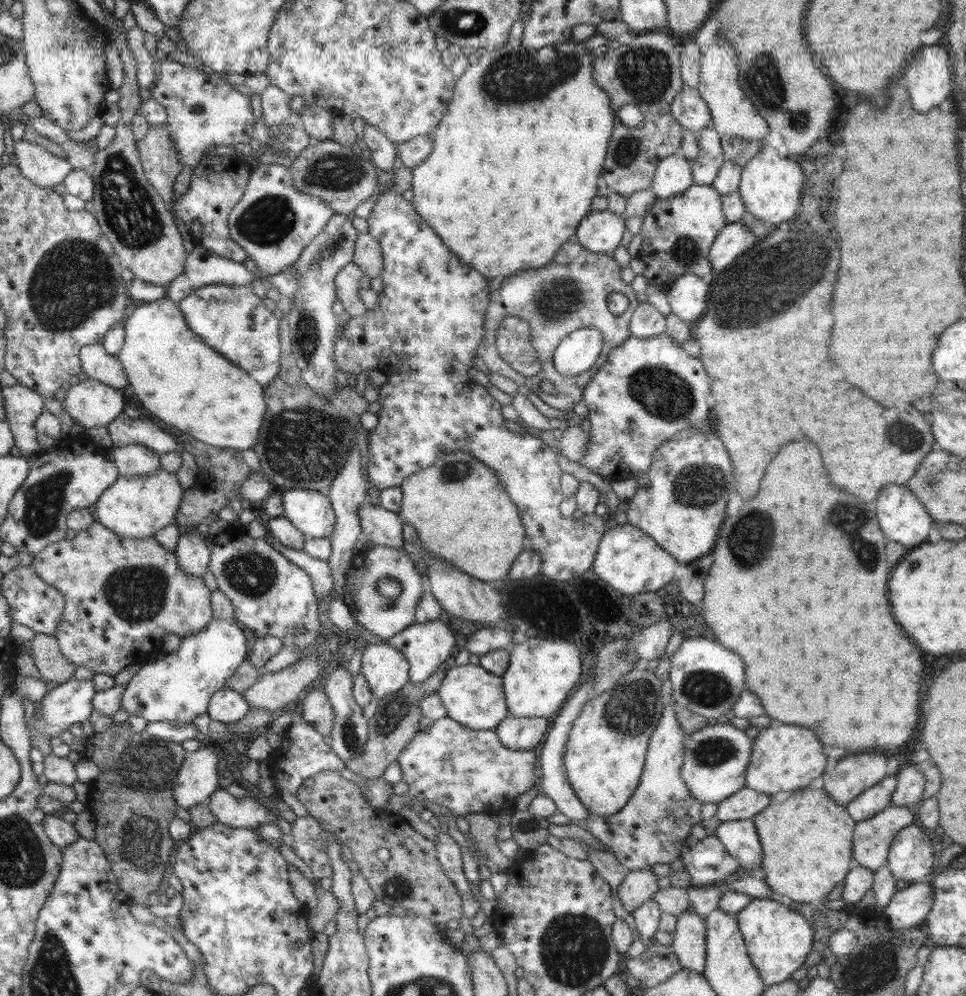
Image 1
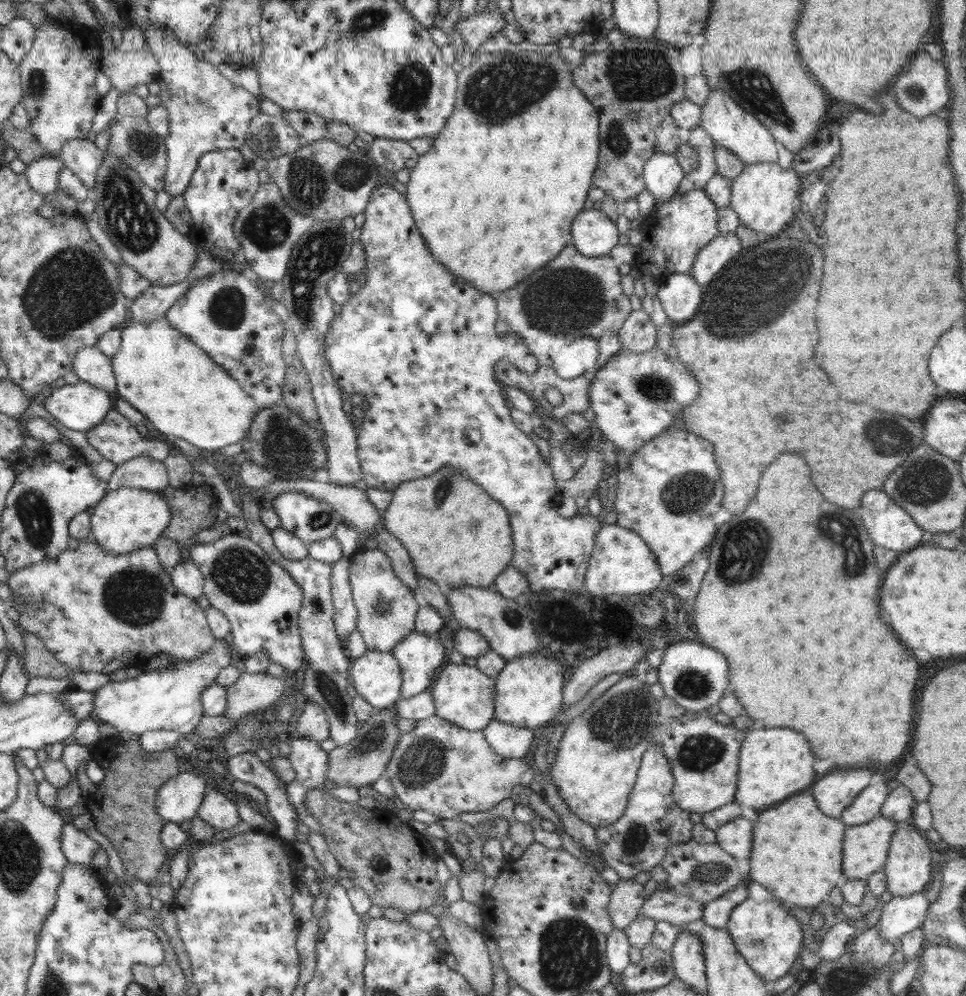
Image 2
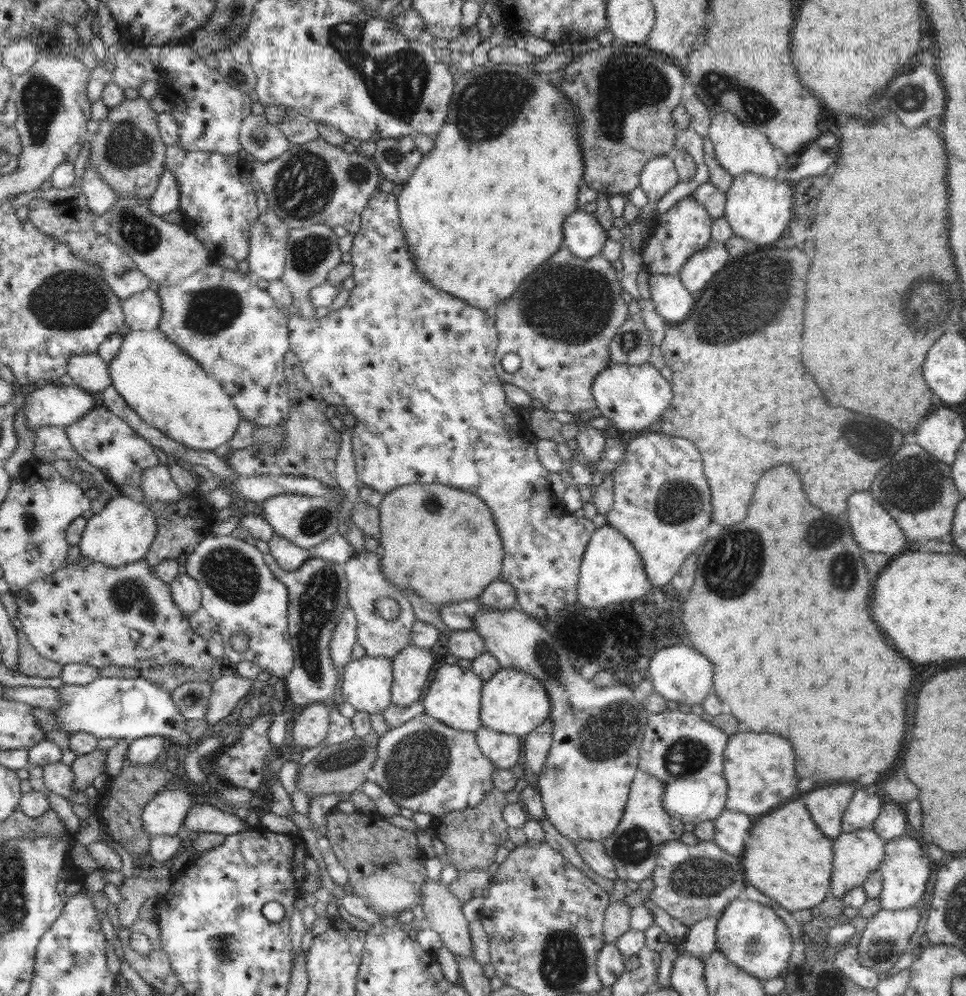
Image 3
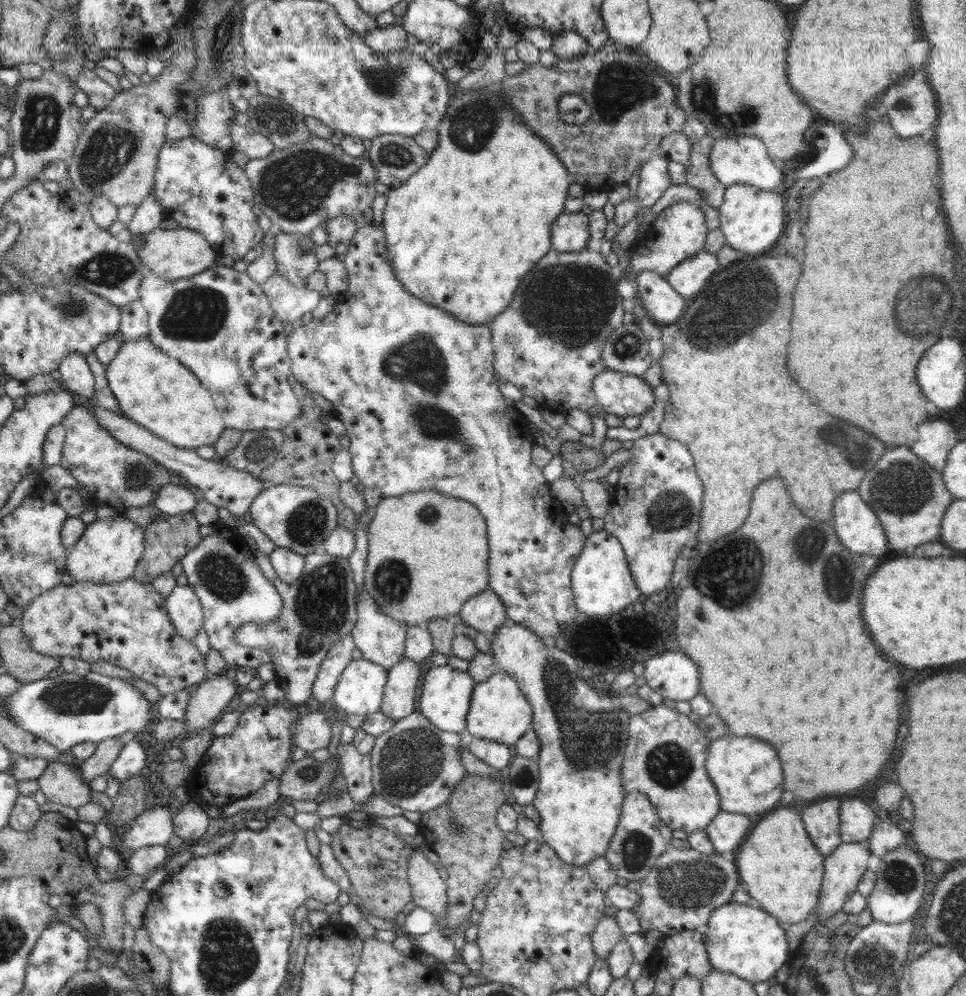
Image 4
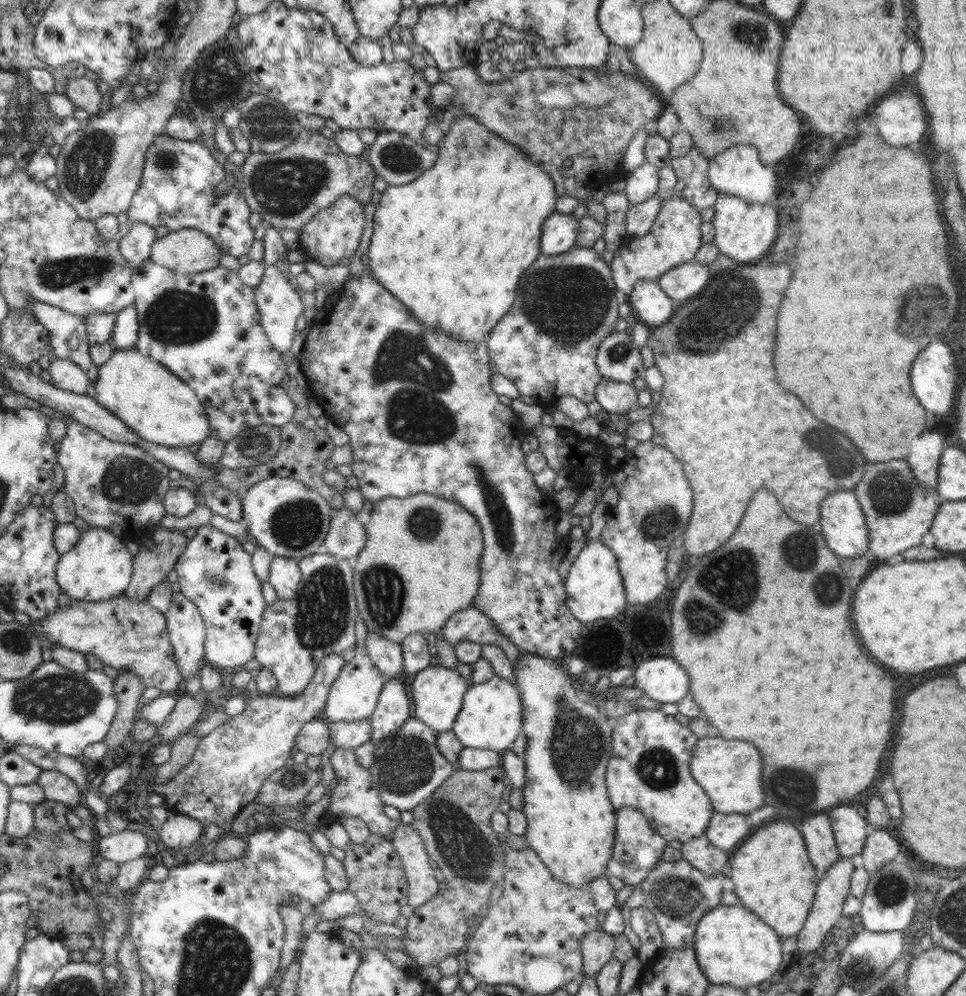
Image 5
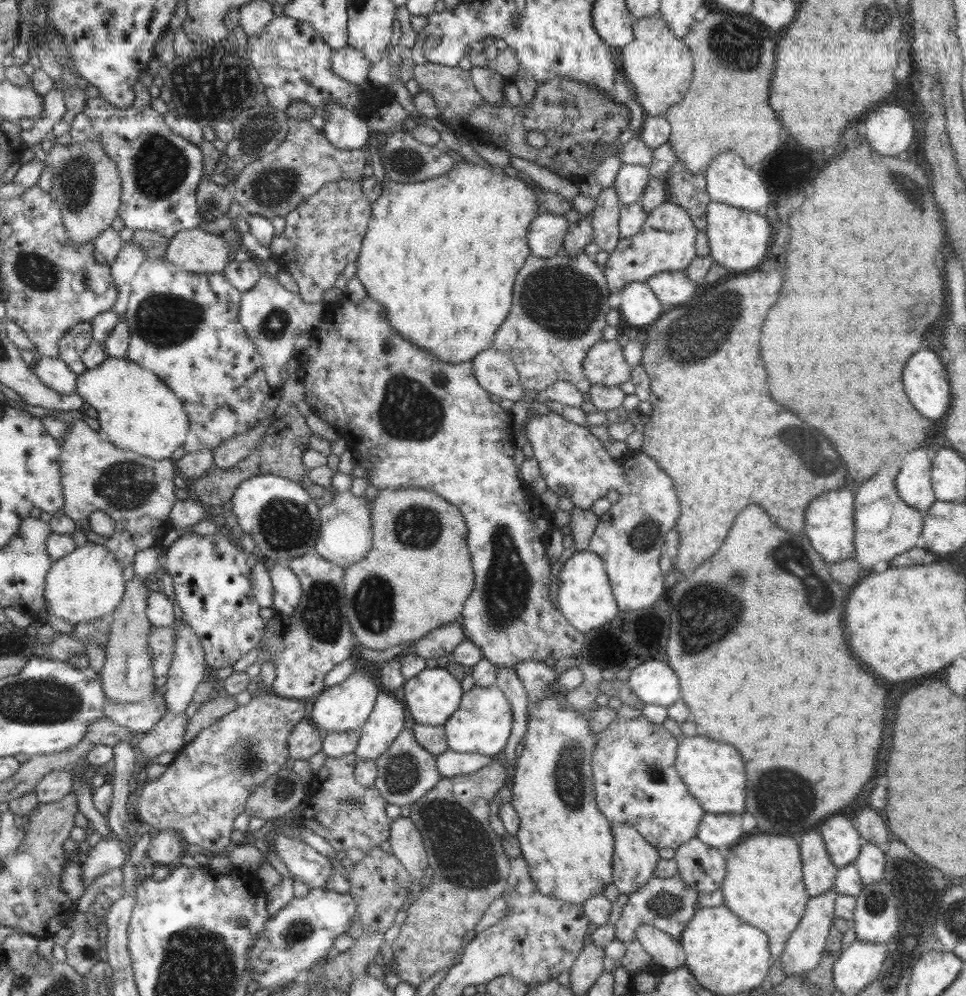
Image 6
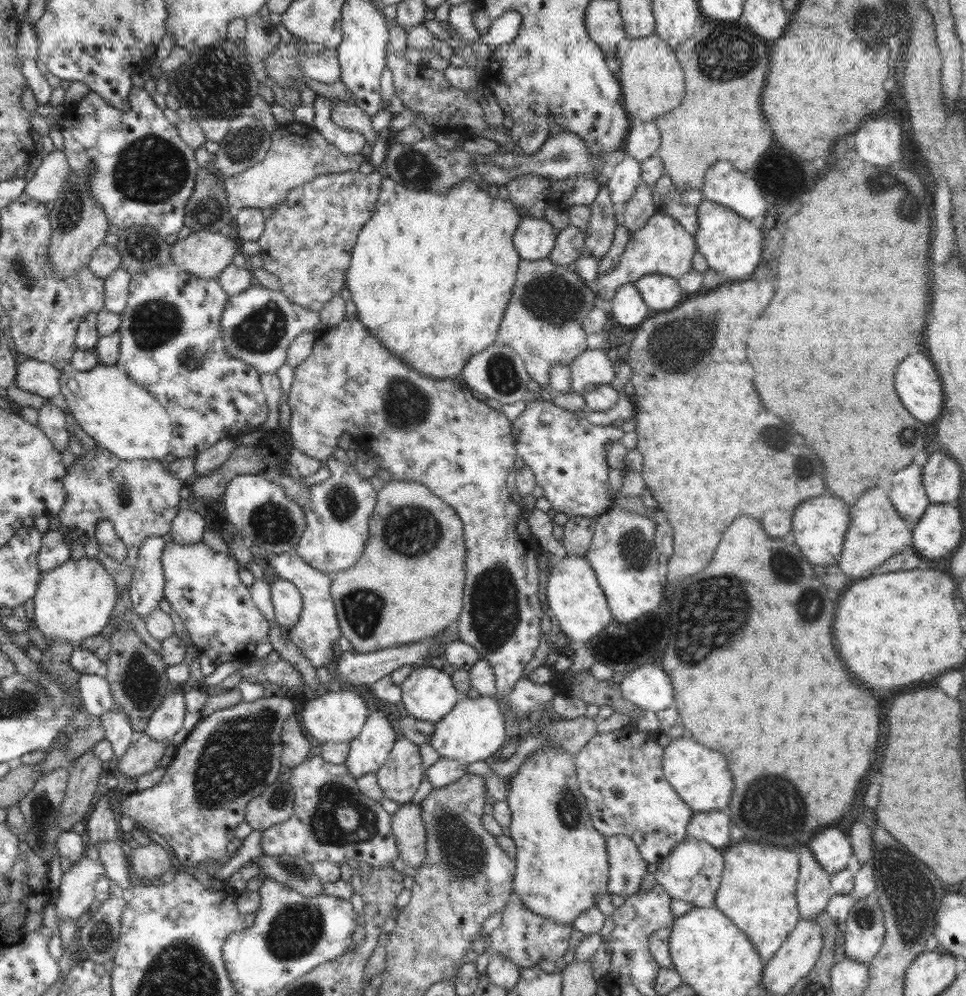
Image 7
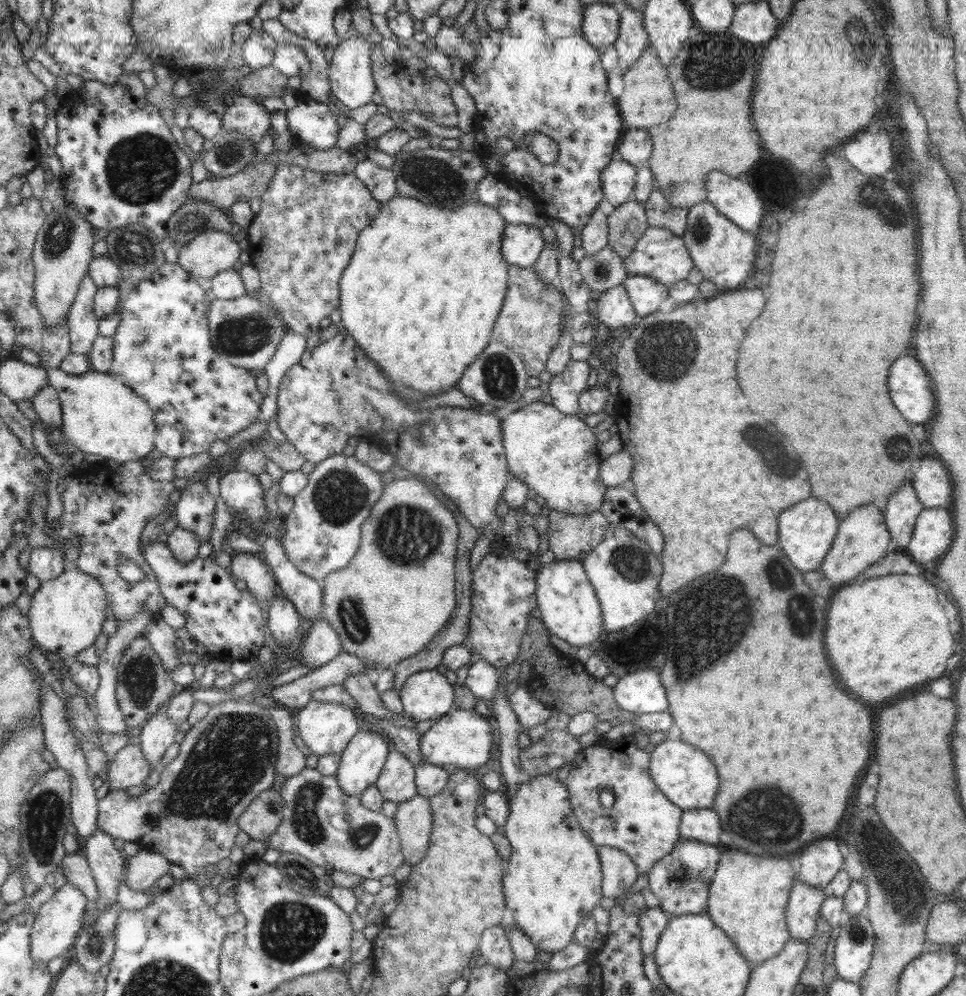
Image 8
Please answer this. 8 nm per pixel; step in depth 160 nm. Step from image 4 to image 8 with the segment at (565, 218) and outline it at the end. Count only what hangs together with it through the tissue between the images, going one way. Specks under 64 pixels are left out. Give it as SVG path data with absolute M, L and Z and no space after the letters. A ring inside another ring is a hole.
M507 224L501 238L504 260L520 268L532 267L540 258L546 243L540 228L526 224Z

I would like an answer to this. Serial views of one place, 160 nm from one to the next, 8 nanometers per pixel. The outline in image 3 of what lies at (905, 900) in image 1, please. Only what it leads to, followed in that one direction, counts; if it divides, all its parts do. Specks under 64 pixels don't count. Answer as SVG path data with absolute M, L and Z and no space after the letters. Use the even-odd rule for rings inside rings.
M914 906L904 910L884 910L881 908L876 915L869 919L866 929L858 938L859 963L875 970L879 974L880 980L896 974L899 971L896 968L898 958L906 950L908 940L918 928L918 922L920 922L920 913Z

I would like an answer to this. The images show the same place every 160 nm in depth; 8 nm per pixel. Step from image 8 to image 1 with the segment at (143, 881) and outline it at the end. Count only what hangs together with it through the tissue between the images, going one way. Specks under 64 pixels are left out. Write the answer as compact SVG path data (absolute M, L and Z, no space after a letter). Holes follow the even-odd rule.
M218 787L206 803L217 822L234 828L256 829L265 824L277 824L277 817L266 806L249 795L238 799Z

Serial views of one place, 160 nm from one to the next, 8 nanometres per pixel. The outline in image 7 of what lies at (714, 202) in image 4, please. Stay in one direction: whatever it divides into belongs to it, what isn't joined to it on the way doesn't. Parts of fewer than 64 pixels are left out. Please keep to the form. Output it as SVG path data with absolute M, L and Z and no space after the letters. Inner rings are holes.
M663 175L652 189L657 208L673 216L693 235L697 229L697 208L705 198L702 189L678 190L667 175Z

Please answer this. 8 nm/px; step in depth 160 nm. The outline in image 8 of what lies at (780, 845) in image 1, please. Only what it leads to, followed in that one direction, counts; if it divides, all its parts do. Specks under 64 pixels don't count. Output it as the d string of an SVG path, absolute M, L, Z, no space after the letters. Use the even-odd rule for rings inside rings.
M723 849L717 864L716 876L712 878L709 888L707 914L714 924L721 928L726 936L736 945L740 954L756 967L771 958L774 958L791 939L786 926L785 910L787 909L789 894L796 880L791 864L792 858L764 858L752 856L736 849Z

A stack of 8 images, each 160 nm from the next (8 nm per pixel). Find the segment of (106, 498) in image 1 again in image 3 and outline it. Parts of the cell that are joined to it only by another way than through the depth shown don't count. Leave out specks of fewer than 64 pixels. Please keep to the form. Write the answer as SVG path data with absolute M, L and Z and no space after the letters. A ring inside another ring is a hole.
M125 491L112 495L102 511L94 513L87 520L82 538L77 545L80 547L81 556L88 560L101 562L105 566L124 566L128 562L145 558L158 530L158 522L147 500L144 503L134 501L126 496Z

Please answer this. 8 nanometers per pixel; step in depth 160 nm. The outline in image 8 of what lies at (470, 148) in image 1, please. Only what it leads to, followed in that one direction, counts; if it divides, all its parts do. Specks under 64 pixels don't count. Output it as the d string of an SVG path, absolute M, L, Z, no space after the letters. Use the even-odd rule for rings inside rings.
M394 194L392 199L382 203L381 211L377 214L377 217L361 230L360 236L357 238L354 255L352 255L350 263L345 267L339 280L341 325L343 326L342 329L356 341L361 352L372 362L375 362L391 382L410 386L410 388L415 388L418 392L424 394L441 394L452 389L462 378L468 366L482 354L482 351L490 342L491 332L501 311L507 291L508 267L510 264L504 260L501 246L501 238L506 225L507 222L503 220L497 210L476 200L470 200L458 208L448 210L447 208L424 204L410 197L398 197L398 194Z

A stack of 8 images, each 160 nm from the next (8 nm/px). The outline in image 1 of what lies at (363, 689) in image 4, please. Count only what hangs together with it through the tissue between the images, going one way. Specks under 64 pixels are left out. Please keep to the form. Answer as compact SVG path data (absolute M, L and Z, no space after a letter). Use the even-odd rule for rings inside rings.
M384 642L364 648L361 670L373 696L379 699L398 692L410 681L406 657Z

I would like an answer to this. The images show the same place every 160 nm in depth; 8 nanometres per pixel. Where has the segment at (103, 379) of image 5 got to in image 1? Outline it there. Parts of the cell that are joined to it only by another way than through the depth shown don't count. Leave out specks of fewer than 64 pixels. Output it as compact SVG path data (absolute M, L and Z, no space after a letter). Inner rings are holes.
M158 299L149 303L144 303L133 310L132 314L123 322L125 328L125 339L122 348L116 355L117 359L122 363L124 367L126 378L129 385L126 387L131 395L136 395L136 405L139 406L142 411L149 414L152 418L157 420L163 427L178 428L180 432L189 434L192 438L204 444L210 446L218 446L223 449L230 449L236 451L248 450L253 447L253 444L258 440L260 425L264 414L266 414L266 401L264 401L264 386L260 386L259 382L256 382L245 370L242 370L239 366L232 364L225 356L222 356L220 352L214 350L211 346L208 346L198 334L194 334L187 325L184 315L179 309L178 302L170 302L168 299Z

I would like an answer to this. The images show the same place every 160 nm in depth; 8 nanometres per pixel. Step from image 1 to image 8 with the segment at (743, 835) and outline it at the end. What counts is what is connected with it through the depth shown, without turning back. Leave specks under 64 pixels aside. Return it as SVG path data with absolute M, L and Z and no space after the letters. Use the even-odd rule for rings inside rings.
M711 808L683 810L679 831L683 839L715 846L720 838L724 838L720 832L719 816Z

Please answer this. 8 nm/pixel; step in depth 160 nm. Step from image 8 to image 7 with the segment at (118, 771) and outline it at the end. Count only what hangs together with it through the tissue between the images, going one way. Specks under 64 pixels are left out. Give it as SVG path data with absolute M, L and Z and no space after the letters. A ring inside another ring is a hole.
M142 732L136 736L135 742L132 742L132 746L124 753L124 756L118 758L118 770L128 776L133 783L137 777L148 774L157 767L164 750L170 745L173 745L172 742L152 741Z

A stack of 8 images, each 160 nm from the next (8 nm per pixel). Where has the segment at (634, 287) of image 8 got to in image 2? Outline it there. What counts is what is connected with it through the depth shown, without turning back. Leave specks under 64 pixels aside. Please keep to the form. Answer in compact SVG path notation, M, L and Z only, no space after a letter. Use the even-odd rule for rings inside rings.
M734 232L719 233L700 250L690 274L700 286L706 288L706 284L715 277L715 274L718 274L728 261L735 258L742 250L740 239Z

